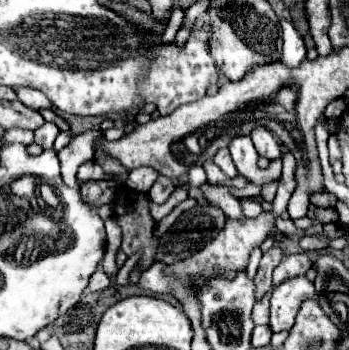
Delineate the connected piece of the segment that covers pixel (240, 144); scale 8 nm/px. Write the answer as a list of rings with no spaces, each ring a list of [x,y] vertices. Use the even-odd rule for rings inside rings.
[[[236,136],[230,140],[230,152],[232,152],[232,160],[238,168],[238,172],[252,184],[266,184],[268,180],[279,178],[282,173],[281,157],[270,162],[267,169],[260,170],[256,166],[258,160],[258,152],[254,150],[254,144],[250,140],[250,136]]]

